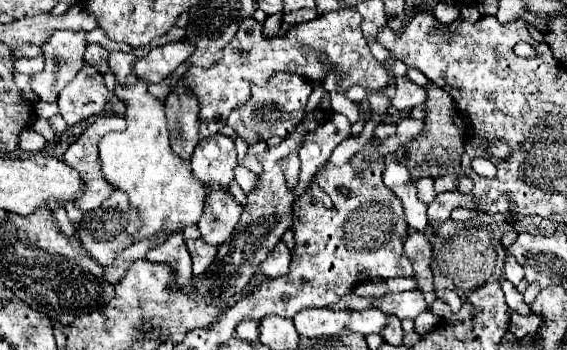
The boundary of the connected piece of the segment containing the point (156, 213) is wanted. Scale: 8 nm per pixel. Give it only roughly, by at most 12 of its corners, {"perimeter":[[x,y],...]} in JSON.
{"perimeter":[[149,84],[117,86],[125,132],[99,144],[143,228],[195,226],[205,184],[171,148]]}

